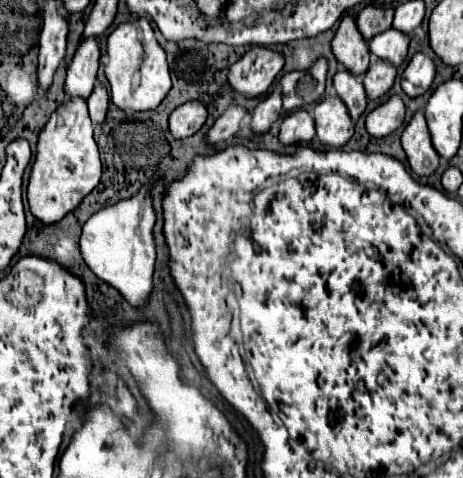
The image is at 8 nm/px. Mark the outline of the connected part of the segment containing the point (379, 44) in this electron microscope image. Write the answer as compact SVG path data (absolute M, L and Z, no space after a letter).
M389 29L389 31L383 31L381 35L373 37L367 45L369 45L369 51L373 55L377 55L377 59L391 63L393 67L399 67L407 57L409 35Z

